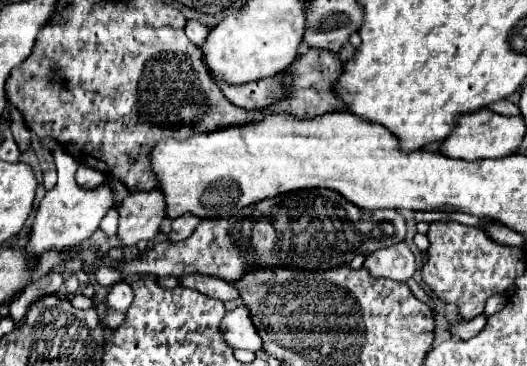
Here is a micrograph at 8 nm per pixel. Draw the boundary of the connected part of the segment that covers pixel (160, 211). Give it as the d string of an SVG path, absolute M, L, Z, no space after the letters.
M156 191L128 193L118 207L118 239L124 247L136 245L140 239L154 239L164 221L164 195Z

